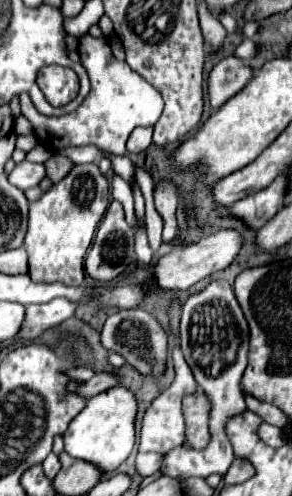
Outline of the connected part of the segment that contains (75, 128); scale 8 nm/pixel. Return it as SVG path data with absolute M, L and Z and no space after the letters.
M89 33L79 37L79 57L90 78L91 91L73 113L61 117L43 117L31 105L27 93L21 95L21 113L33 125L39 143L51 151L79 145L97 145L105 151L127 155L125 143L129 133L137 125L155 125L159 113L163 111L163 99L159 97L159 93L155 93L155 89L151 89L151 85L147 85L147 81L143 81L143 77L131 71L127 63L115 59L107 37L95 39Z

